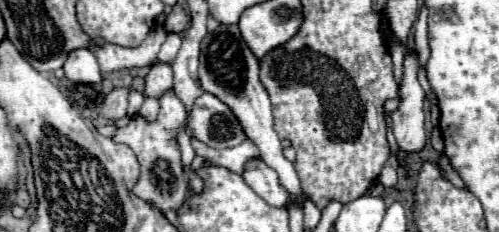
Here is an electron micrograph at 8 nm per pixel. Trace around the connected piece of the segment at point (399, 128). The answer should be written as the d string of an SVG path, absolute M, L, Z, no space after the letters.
M408 54L404 58L404 84L400 86L402 104L396 112L390 114L392 118L392 132L396 136L398 148L406 154L418 154L424 150L428 136L424 130L424 90L416 78L418 74L418 56Z

